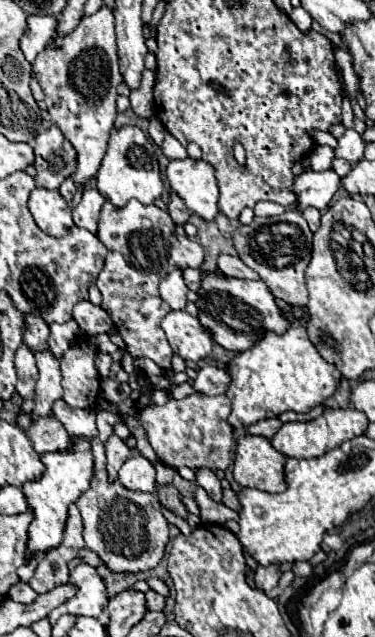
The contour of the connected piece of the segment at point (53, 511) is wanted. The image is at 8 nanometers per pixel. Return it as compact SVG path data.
M75 438L73 448L69 452L43 454L41 462L45 464L45 472L37 480L23 484L21 488L29 508L33 510L33 522L27 530L27 538L29 538L27 546L31 546L31 558L33 558L33 552L49 552L51 548L57 548L61 544L63 528L67 522L67 508L89 488L89 482L93 476L91 446L83 438Z

